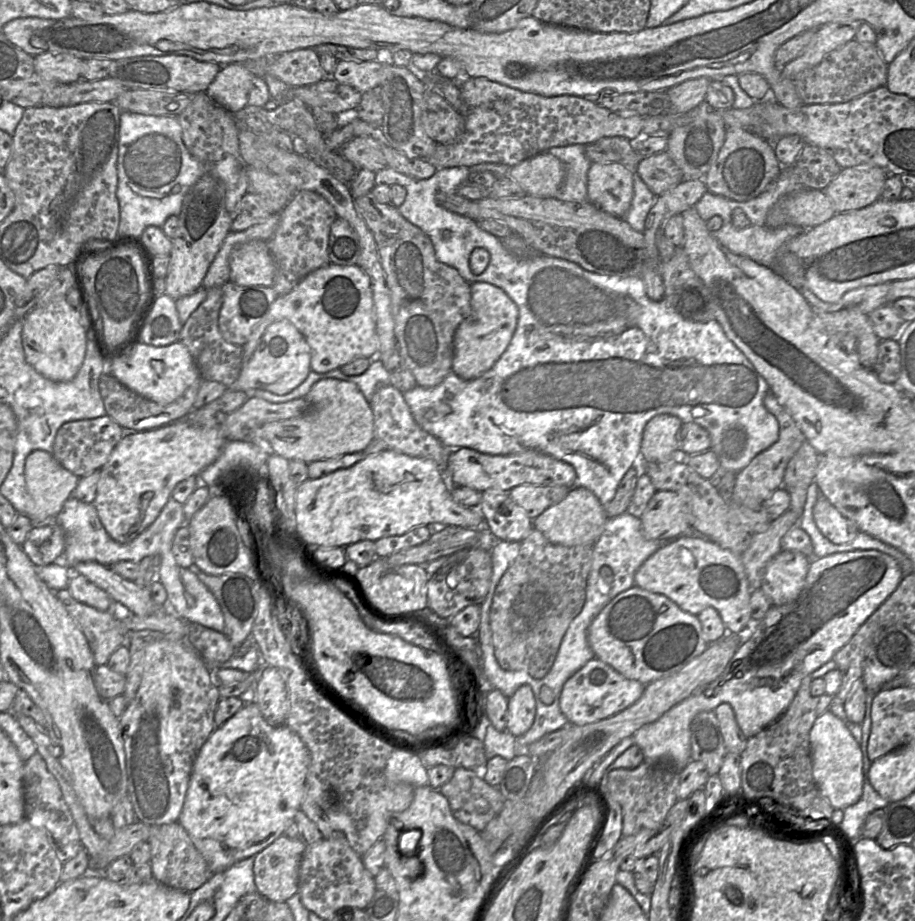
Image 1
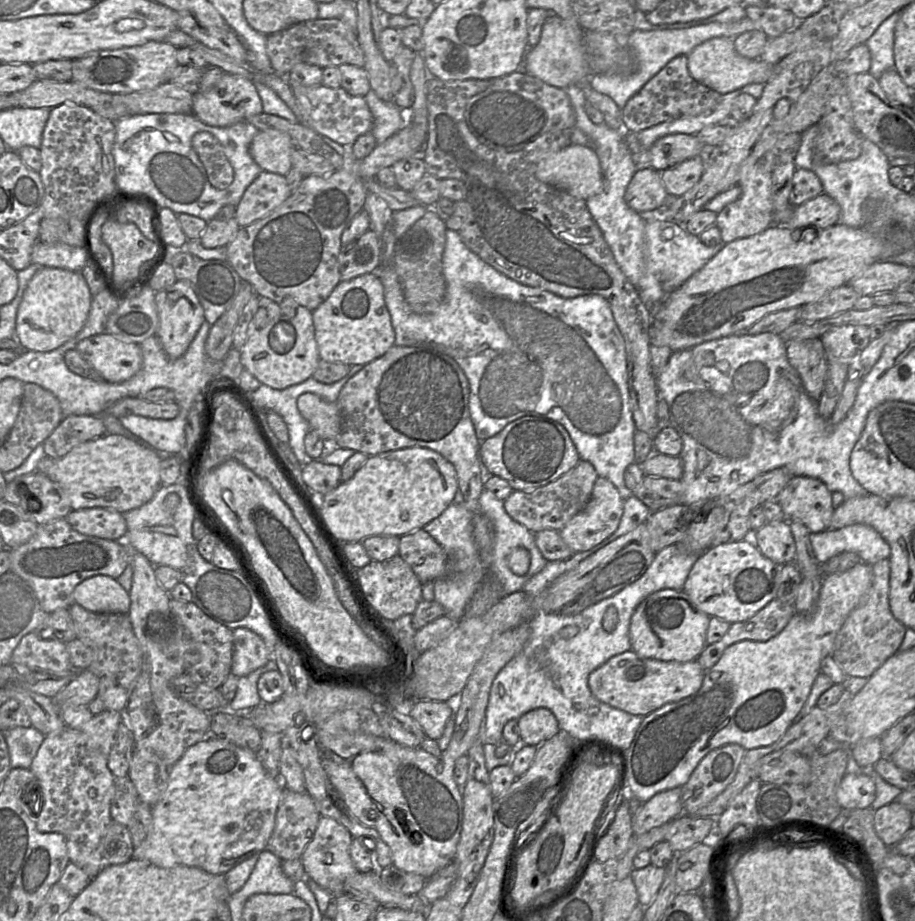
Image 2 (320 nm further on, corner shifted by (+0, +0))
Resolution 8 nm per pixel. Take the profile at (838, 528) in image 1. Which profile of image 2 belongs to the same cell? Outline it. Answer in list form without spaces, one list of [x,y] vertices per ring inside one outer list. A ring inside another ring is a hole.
[[[794,476],[777,496],[785,520],[805,525],[811,533],[830,528],[834,513],[832,492],[819,479]]]

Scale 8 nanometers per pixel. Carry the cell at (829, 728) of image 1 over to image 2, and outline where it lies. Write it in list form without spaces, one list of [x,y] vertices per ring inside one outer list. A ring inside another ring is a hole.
[[[846,773],[837,789],[837,800],[843,811],[871,807],[876,786],[867,774]]]

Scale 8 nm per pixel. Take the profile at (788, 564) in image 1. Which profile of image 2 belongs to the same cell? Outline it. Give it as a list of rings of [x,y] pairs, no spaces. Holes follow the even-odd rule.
[[[787,520],[766,523],[756,530],[756,547],[777,565],[795,563],[796,545]]]

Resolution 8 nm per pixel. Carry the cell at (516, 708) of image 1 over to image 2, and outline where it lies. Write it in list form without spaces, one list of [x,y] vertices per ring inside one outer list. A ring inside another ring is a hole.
[[[536,708],[518,720],[521,745],[541,746],[560,732],[557,718],[547,708]]]

